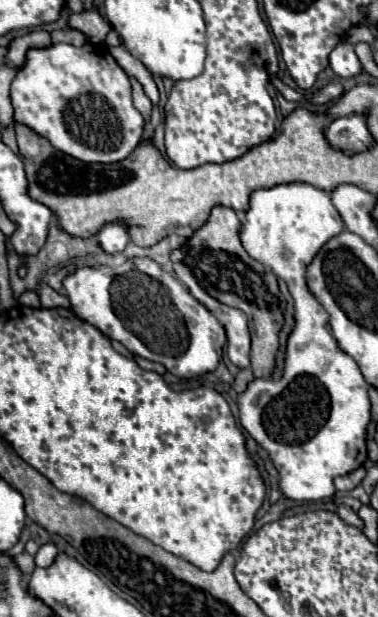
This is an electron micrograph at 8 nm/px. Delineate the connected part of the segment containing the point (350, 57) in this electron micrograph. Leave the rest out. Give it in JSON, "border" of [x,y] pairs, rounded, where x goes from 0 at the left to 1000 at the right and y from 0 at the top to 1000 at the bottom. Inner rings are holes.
{"border":[[[902,68],[876,81],[870,110],[902,126],[929,126],[955,117],[955,100],[923,68]]]}

